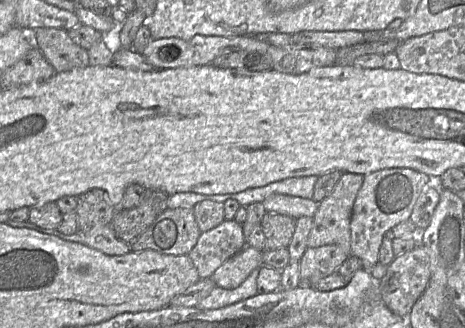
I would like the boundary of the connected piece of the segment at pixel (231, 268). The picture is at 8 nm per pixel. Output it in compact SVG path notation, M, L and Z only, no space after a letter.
M245 246L240 252L227 259L212 275L216 286L224 289L239 287L255 270L262 266L263 250Z

